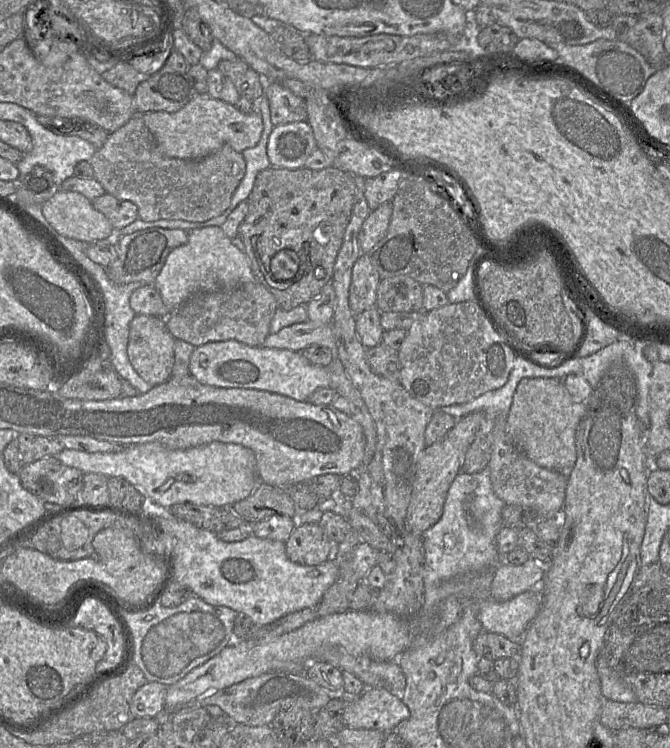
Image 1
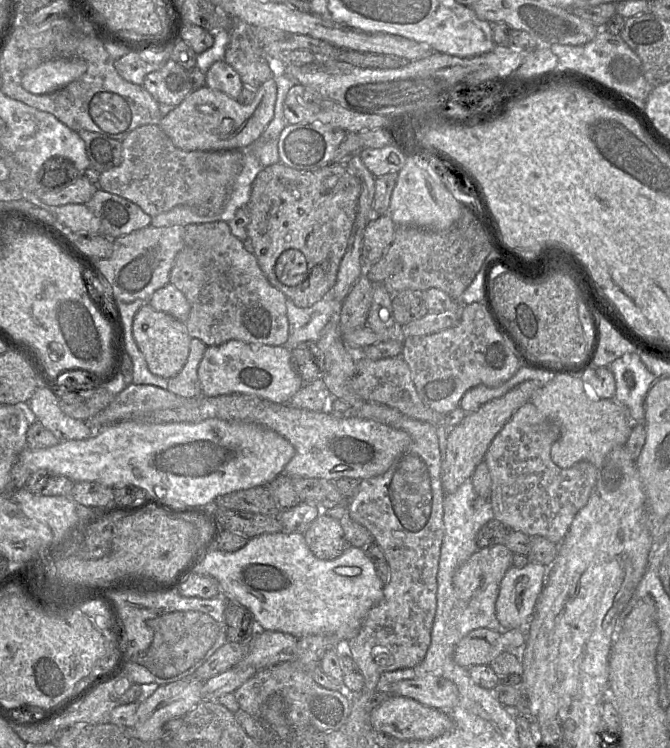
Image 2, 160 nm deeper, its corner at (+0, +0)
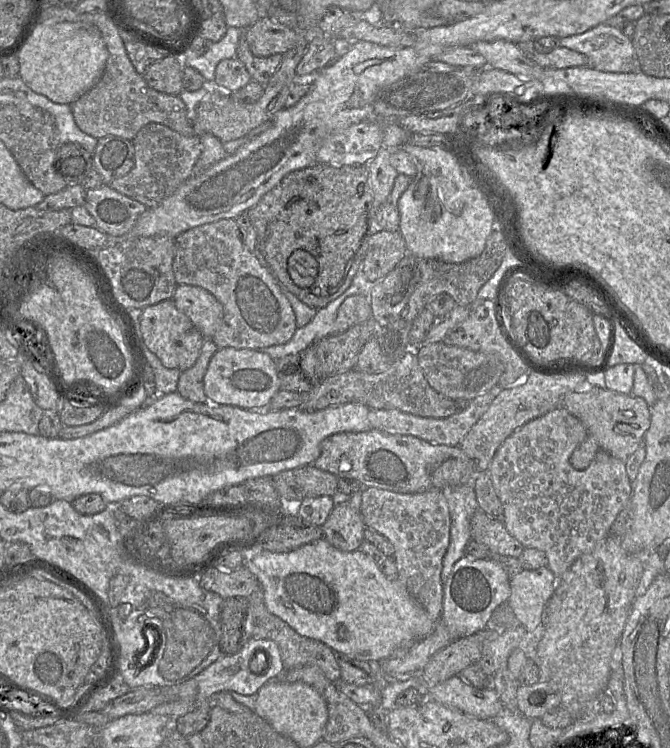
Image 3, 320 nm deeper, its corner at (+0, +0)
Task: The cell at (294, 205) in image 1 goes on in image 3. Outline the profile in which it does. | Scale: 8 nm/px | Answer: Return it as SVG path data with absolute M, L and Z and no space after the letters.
M316 164L287 174L274 188L268 191L259 202L247 211L258 237L258 250L261 252L272 272L279 282L300 301L315 309L326 307L330 302L342 295L351 285L354 276L360 271L362 261L367 251L371 231L368 229L368 219L372 209L373 191L369 184L367 165L332 167L326 164Z

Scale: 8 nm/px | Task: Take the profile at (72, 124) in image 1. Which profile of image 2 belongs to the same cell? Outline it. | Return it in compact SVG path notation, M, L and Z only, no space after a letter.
M87 130L77 132L85 143L90 167L101 173L122 162L122 141Z

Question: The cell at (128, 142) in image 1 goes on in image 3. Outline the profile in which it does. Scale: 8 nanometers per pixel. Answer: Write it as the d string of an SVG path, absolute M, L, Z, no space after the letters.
M148 123L143 126L133 138L132 143L134 167L126 175L107 185L143 203L147 208L158 206L172 195L192 175L192 170L202 153L199 136L187 137L159 123Z

